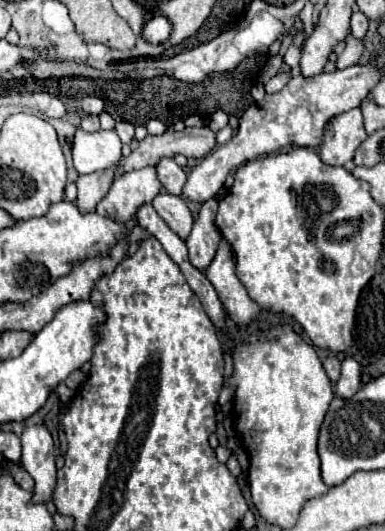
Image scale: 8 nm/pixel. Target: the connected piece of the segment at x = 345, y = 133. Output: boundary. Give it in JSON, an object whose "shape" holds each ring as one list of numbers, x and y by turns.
{"shape":[[361,108,331,118,323,130,319,156,329,166,349,166,357,146,367,138]]}

